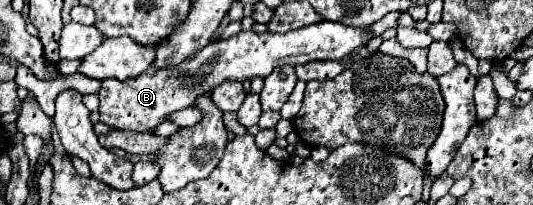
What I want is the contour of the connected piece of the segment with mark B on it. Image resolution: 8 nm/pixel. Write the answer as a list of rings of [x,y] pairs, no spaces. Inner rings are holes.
[[[319,22],[285,34],[257,34],[239,32],[227,40],[211,40],[205,48],[177,64],[177,68],[147,68],[133,80],[105,78],[99,88],[99,114],[101,122],[117,130],[153,132],[173,112],[195,104],[201,92],[213,92],[225,80],[245,82],[253,78],[267,78],[275,68],[283,64],[307,64],[311,60],[341,60],[355,48],[369,42],[369,32],[363,28],[343,26],[339,22]]]

